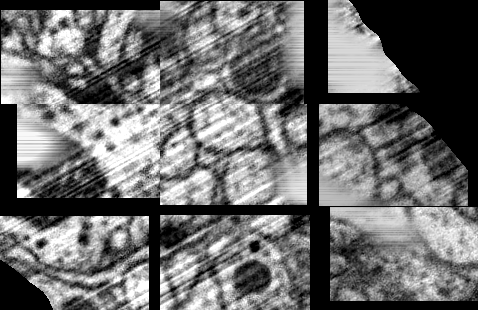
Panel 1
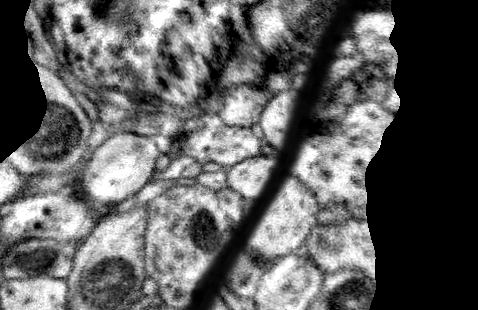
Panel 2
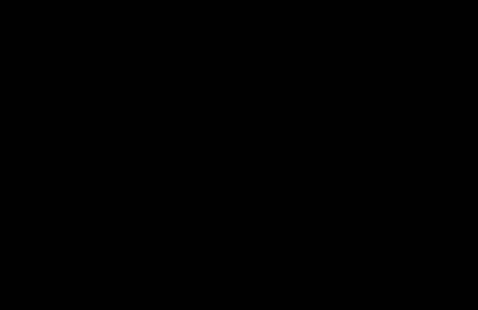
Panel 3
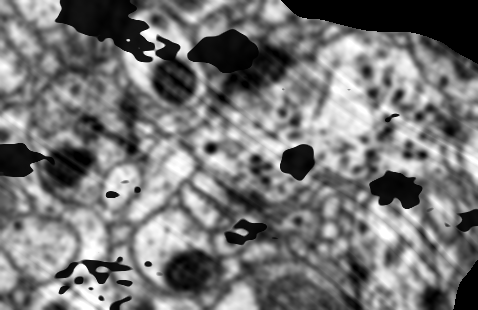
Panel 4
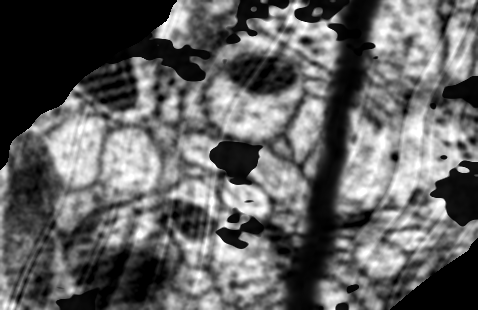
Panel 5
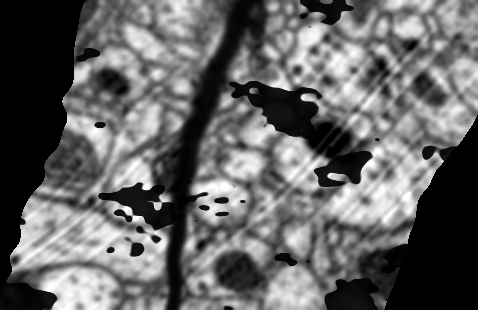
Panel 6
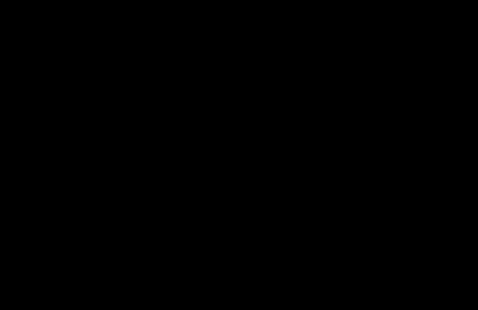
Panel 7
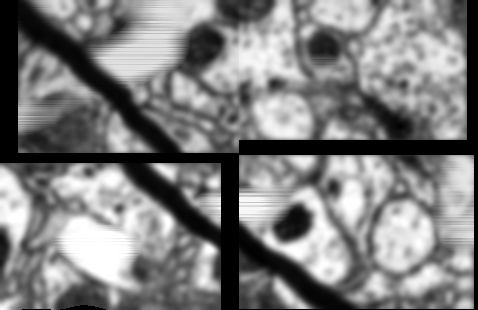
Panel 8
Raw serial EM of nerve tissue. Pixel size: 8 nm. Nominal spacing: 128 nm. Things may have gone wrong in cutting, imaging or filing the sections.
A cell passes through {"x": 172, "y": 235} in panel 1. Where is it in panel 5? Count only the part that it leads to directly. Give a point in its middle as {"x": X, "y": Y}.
{"x": 292, "y": 193}

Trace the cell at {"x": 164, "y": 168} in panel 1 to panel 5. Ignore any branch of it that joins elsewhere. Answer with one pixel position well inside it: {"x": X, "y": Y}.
{"x": 311, "y": 121}

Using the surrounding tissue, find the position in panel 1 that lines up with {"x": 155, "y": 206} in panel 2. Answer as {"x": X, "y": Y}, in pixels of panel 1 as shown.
{"x": 208, "y": 295}

